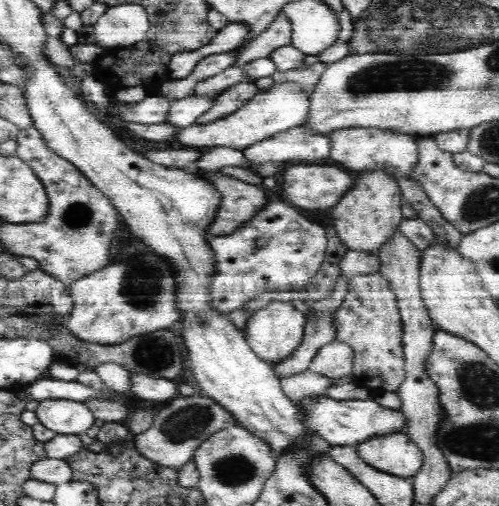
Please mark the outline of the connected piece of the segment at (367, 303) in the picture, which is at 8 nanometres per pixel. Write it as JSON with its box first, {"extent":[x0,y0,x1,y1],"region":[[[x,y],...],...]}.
{"extent":[335,272,405,393],"region":[[[379,272],[357,275],[350,279],[347,296],[342,306],[335,311],[335,339],[343,340],[351,345],[354,351],[353,383],[366,388],[372,393],[394,391],[397,393],[405,381],[405,360],[402,348],[403,324],[400,318],[399,296],[396,295],[390,281]]]}

